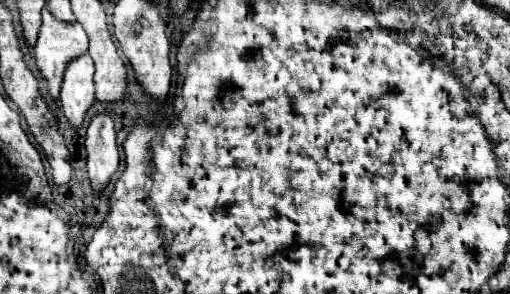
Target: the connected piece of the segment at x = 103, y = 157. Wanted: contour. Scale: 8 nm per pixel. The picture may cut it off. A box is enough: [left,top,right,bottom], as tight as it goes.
[85,114,119,192]

